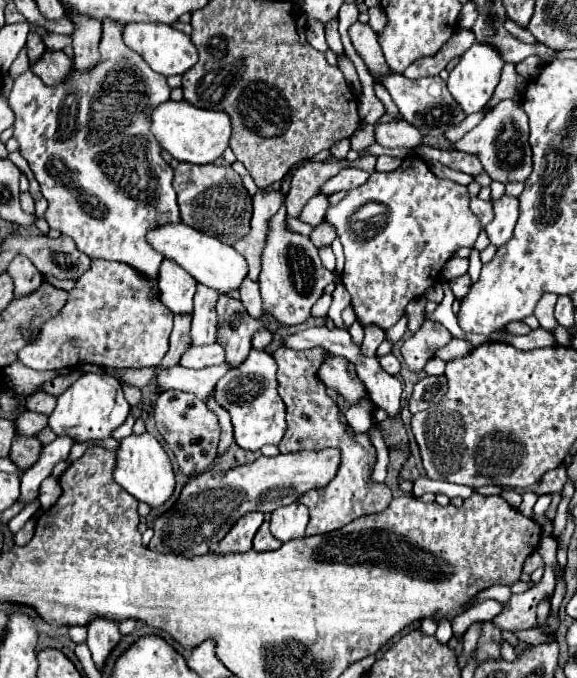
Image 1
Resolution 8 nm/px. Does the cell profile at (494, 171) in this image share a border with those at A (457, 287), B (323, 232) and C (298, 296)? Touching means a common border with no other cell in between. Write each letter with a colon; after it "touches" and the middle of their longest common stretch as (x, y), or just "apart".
A: apart
B: apart
C: apart

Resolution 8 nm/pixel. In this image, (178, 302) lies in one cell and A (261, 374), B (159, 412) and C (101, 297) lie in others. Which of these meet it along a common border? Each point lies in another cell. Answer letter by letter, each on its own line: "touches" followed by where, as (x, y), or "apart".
A: apart
B: apart
C: touches (165, 304)

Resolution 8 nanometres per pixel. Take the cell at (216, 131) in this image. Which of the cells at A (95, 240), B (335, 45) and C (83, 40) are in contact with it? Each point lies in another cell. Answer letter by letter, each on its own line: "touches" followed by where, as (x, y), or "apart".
A: touches (151, 122)
B: apart
C: apart

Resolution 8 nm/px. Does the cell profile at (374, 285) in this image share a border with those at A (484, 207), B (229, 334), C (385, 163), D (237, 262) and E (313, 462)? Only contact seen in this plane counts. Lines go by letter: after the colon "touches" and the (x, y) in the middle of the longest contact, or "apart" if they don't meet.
A: touches (474, 213)
B: apart
C: touches (389, 170)
D: apart
E: apart

